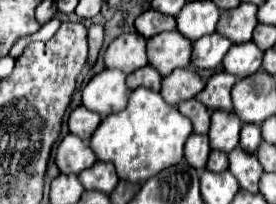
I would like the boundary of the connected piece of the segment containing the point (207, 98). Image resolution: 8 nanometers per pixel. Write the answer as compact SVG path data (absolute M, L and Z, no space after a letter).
M216 72L204 86L204 90L196 96L208 110L232 110L230 90L236 84L234 74Z

